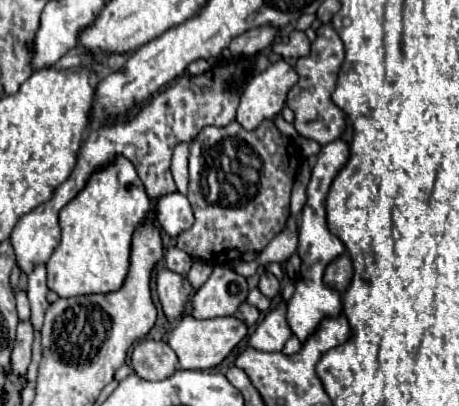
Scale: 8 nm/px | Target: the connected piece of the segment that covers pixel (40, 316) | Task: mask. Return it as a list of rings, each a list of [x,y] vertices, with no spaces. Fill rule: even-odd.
[[[38,264],[30,274],[28,274],[28,300],[32,306],[32,316],[30,322],[34,326],[34,330],[42,328],[42,320],[44,320],[44,312],[48,308],[48,300],[46,300],[46,266]]]

